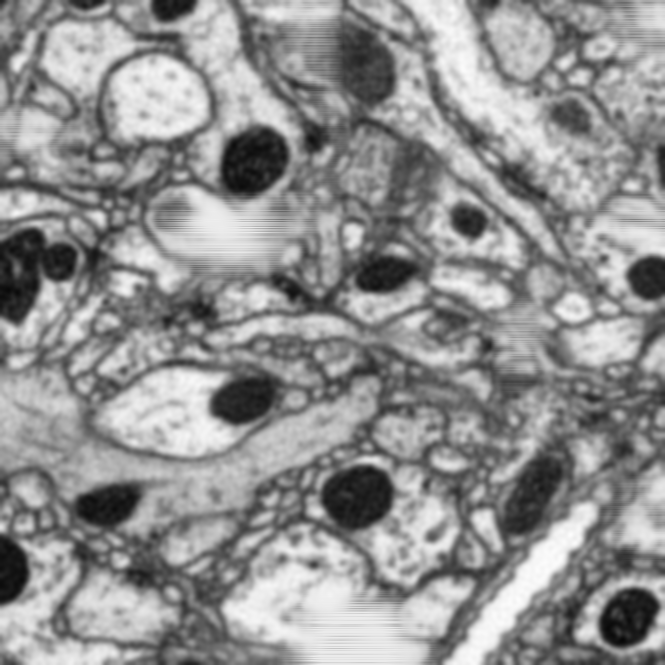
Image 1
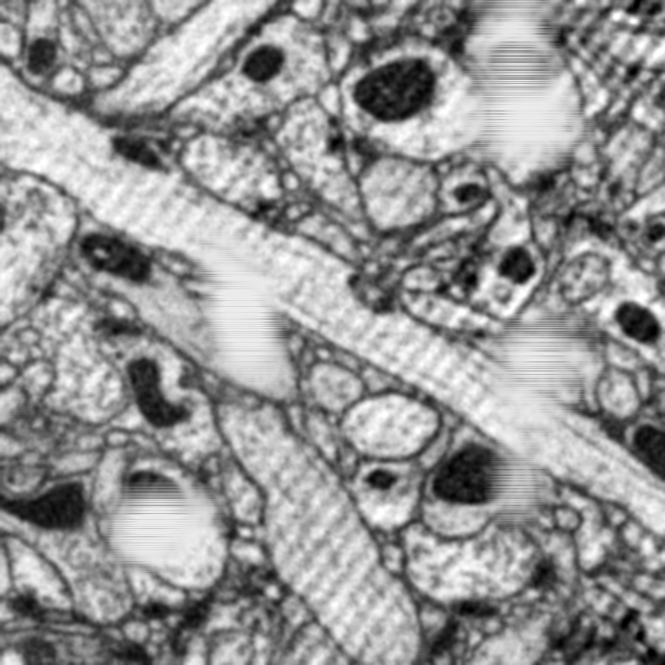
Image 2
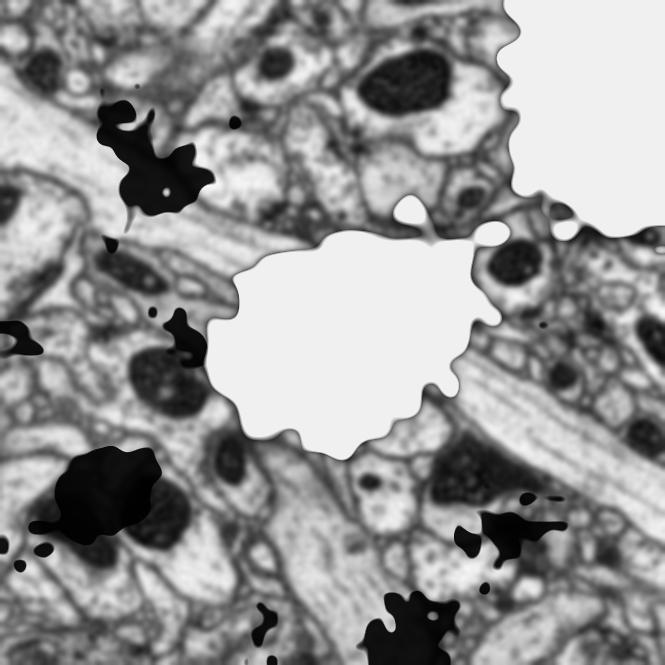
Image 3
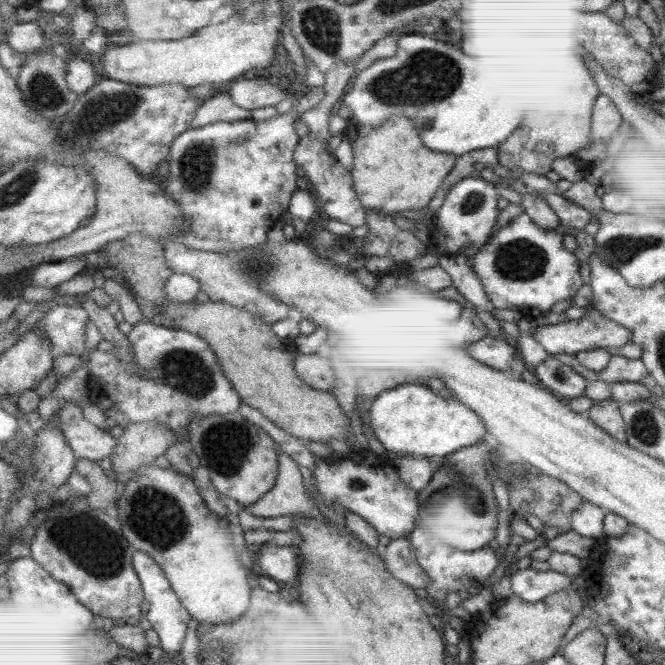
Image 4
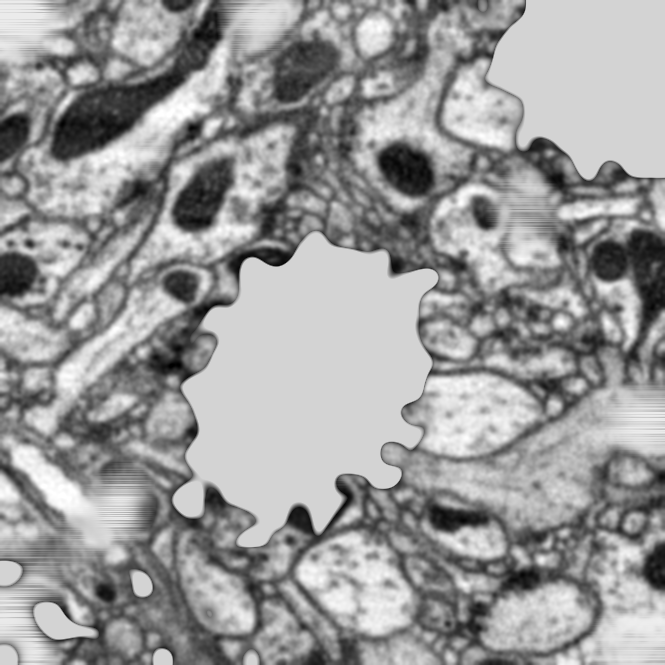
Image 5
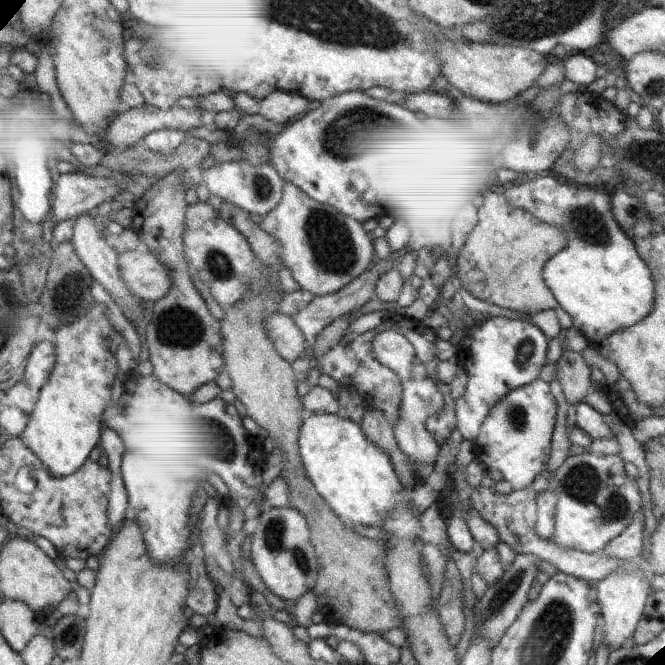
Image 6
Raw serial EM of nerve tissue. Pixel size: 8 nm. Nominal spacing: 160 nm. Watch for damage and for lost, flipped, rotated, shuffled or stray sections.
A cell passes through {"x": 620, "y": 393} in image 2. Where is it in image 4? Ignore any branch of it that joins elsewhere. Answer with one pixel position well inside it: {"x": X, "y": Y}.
{"x": 606, "y": 414}

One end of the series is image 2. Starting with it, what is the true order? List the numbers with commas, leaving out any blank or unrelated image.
2, 3, 4, 6, 5, 1

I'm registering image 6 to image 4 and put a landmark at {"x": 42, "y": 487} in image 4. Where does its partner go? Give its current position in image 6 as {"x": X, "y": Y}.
{"x": 20, "y": 231}

